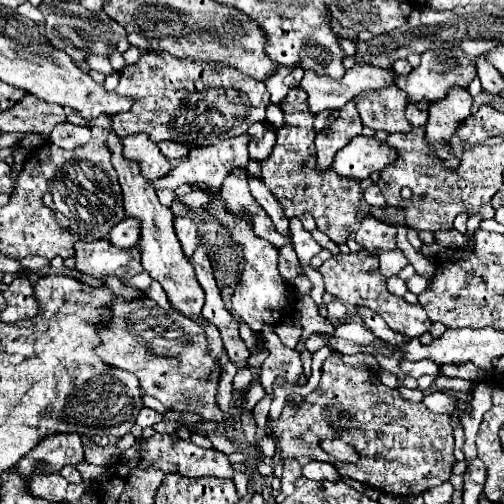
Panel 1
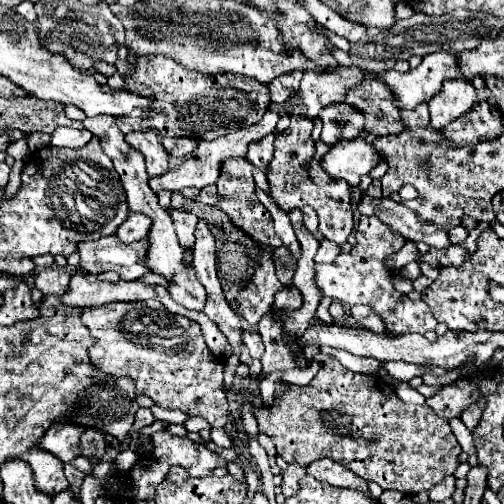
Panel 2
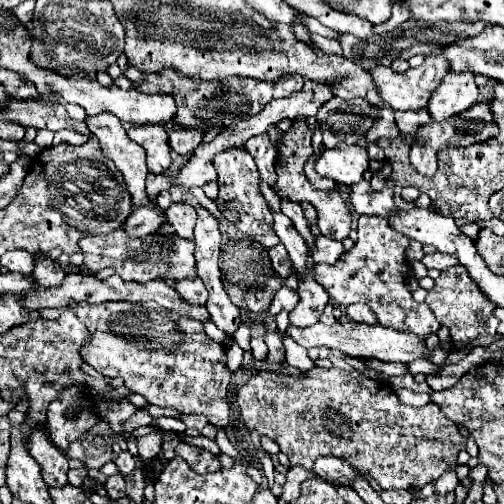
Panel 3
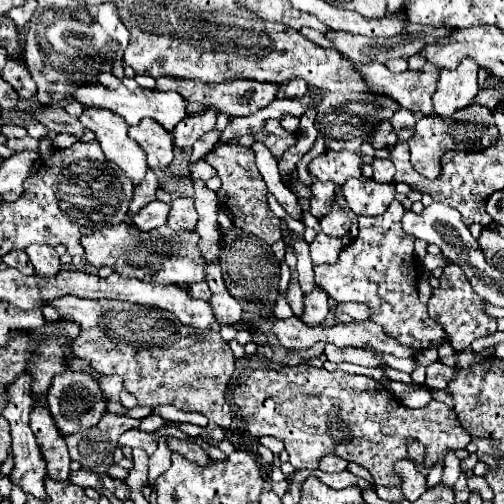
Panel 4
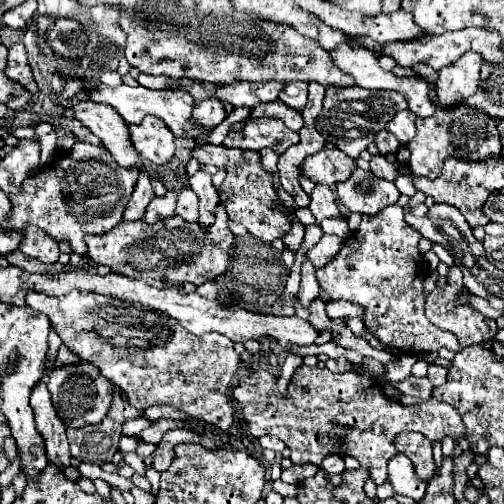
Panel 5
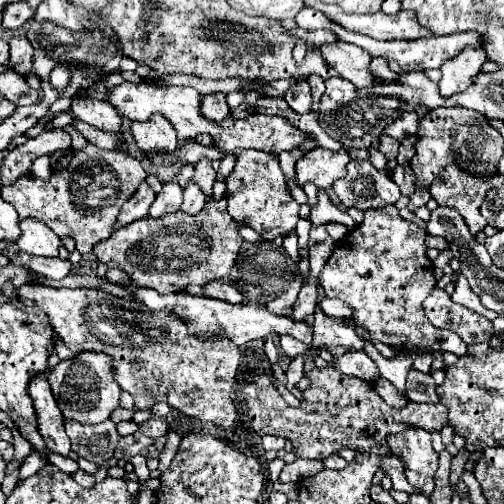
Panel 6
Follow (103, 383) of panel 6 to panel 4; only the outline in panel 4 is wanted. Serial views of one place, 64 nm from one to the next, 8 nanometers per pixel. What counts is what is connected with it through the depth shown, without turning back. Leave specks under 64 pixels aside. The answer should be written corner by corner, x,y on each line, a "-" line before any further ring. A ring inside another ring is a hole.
68,370
64,374
54,376
48,388
48,408
56,420
56,426
60,428
60,432
64,432
64,436
82,432
84,428
98,424
106,412
106,398
100,388
100,380
90,372
82,370

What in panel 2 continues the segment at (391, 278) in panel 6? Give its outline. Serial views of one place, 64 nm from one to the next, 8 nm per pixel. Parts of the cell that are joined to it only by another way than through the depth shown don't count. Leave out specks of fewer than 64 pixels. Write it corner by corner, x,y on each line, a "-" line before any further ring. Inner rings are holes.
360,216
360,222
356,226
356,238
358,244
352,248
352,252
336,256
332,264
316,264
316,284
320,286
324,296
330,296
345,305
370,306
392,334
426,334
428,330
434,330
438,322
432,316
428,304
412,302
406,294
398,292
392,284
394,274
386,266
386,260
392,258
406,244
406,240
402,236
396,236
396,232
392,232
376,216

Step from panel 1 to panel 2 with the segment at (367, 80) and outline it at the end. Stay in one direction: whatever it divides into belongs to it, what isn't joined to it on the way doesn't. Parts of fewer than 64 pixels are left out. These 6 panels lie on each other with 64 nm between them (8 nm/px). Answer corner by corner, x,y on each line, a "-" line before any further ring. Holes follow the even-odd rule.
356,66
338,68
334,72
324,72
324,74
306,72
302,76
302,92
296,94
292,106
304,106
306,116
314,120
324,106
332,102
344,102
346,90
354,84
360,84
362,80
364,72

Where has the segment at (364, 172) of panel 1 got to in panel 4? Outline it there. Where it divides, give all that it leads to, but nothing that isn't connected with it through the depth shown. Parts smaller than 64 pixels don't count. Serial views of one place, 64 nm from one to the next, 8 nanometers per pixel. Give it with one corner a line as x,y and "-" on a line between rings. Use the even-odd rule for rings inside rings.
326,150
308,164
308,172
320,182
334,182
336,186
342,186
348,178
362,174
362,160
360,154
346,150

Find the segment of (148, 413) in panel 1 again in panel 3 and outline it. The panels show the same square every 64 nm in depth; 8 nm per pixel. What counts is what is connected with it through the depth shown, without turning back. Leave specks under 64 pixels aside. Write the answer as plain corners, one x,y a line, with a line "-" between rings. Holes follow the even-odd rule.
138,410
128,422
124,422
124,430
134,430
134,428
140,428
140,426
148,426
150,422
152,422
152,416
148,412

